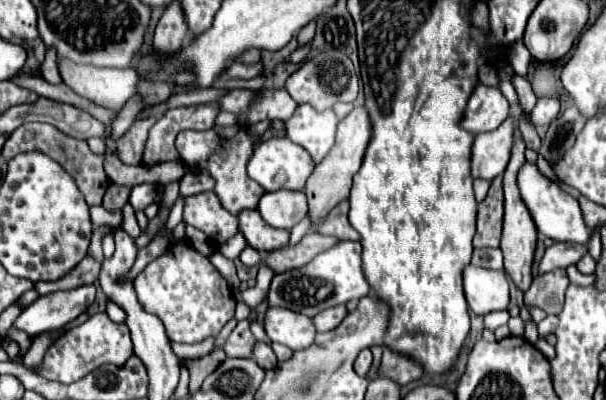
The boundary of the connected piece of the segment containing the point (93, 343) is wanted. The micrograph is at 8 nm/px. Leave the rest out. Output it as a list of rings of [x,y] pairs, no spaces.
[[[97,312],[89,316],[87,322],[71,328],[59,340],[55,340],[45,352],[41,364],[35,366],[35,372],[47,380],[55,380],[61,384],[73,384],[81,380],[83,376],[91,374],[93,370],[101,368],[103,364],[121,366],[123,362],[127,362],[131,354],[133,354],[133,346],[129,338],[129,328],[125,324],[115,324],[113,320],[109,320],[105,312]]]

